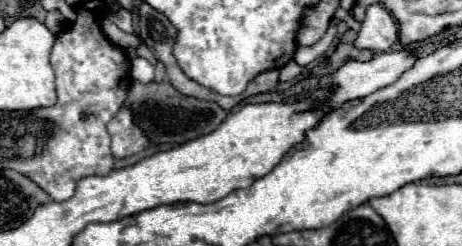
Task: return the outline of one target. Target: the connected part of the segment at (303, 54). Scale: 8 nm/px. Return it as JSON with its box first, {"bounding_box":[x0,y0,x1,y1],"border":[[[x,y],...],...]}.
{"bounding_box":[294,19,339,67],"border":[[[331,19],[325,36],[323,36],[316,44],[312,46],[298,47],[294,60],[300,66],[305,67],[309,63],[324,55],[336,36],[338,22],[339,20],[337,19]]]}

